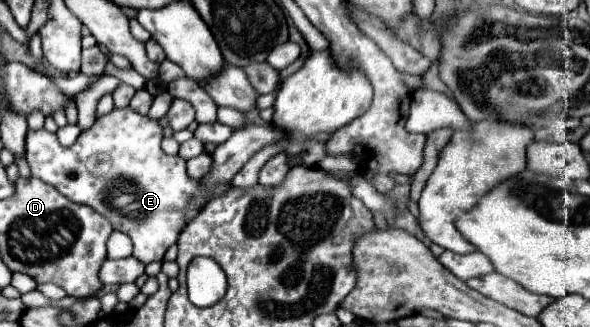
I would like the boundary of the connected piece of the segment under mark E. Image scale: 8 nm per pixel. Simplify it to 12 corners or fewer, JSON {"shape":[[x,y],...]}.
{"shape":[[115,109],[71,148],[27,132],[31,174],[163,260],[197,192],[159,122]]}

